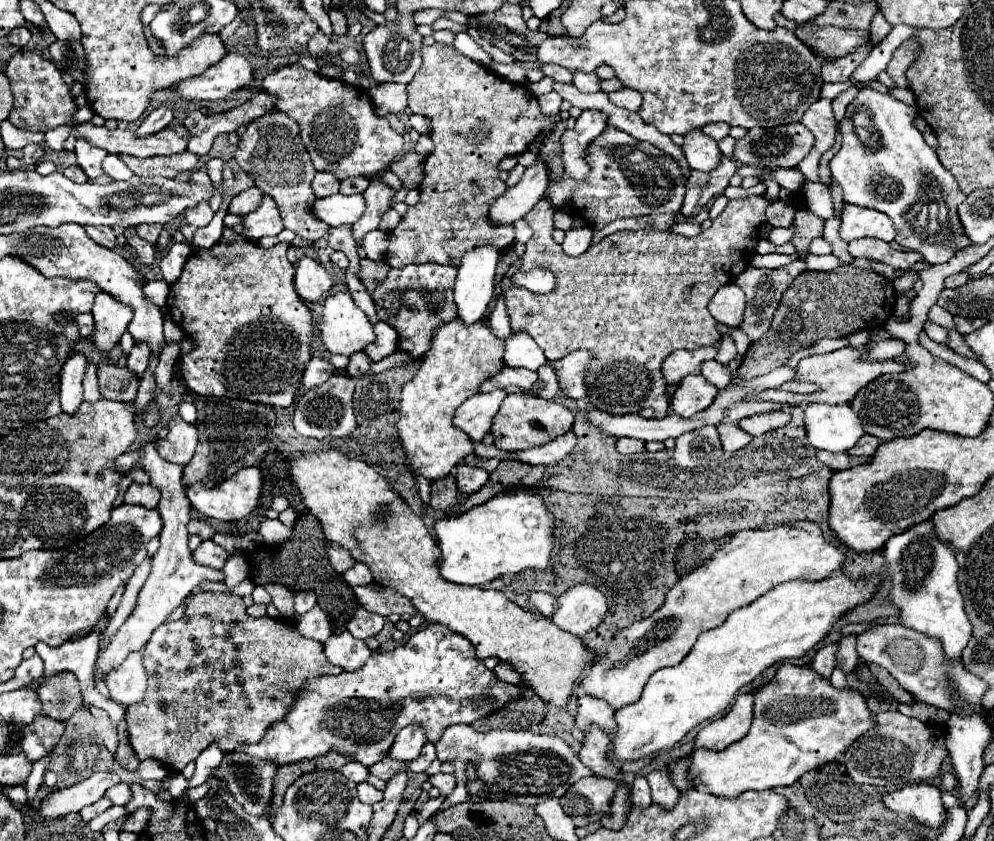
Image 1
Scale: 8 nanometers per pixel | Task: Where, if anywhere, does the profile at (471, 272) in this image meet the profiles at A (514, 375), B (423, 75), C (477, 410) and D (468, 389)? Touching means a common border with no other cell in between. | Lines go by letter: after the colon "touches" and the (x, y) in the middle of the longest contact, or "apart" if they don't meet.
A: apart
B: touches (475, 248)
C: apart
D: touches (468, 323)

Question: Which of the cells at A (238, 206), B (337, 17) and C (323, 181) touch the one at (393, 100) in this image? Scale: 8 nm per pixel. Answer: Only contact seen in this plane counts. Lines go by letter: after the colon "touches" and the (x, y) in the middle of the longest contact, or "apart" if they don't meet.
A: apart
B: apart
C: apart

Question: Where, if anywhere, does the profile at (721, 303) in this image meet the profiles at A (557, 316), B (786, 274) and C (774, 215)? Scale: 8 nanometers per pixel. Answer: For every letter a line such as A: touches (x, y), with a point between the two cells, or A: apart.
A: touches (711, 298)
B: touches (745, 301)
C: apart

